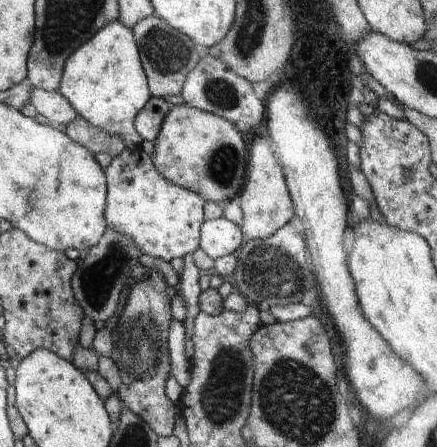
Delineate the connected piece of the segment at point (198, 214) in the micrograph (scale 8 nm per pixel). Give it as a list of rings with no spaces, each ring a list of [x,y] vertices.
[[[141,147],[122,151],[104,169],[107,203],[104,218],[108,227],[130,237],[142,254],[158,256],[166,262],[200,249],[201,226],[205,221],[205,200],[164,178],[153,165],[152,157]]]

